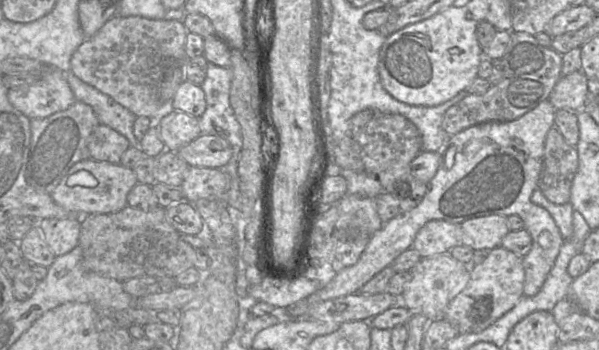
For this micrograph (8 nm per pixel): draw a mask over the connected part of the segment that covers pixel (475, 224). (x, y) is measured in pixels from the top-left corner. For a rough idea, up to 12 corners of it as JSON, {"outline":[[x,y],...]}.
{"outline":[[507,217],[472,218],[459,226],[473,250],[498,247],[510,231]]}

